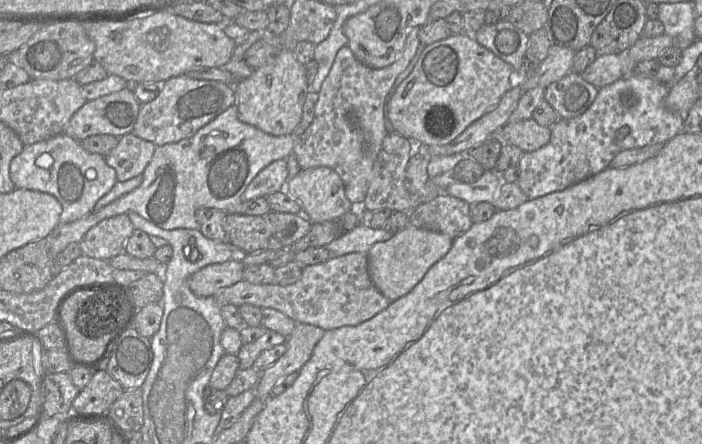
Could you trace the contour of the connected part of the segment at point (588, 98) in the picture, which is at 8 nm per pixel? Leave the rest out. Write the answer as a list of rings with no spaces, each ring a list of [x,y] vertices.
[[[571,71],[545,89],[544,99],[553,107],[560,119],[570,119],[586,112],[598,91],[599,89],[586,82],[581,74]]]

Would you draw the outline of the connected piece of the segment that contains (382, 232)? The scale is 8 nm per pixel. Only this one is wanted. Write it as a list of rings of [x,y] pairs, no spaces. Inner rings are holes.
[[[361,222],[350,232],[325,247],[330,251],[332,257],[354,252],[367,254],[375,243],[386,241],[393,235],[394,233],[388,232],[383,228],[373,229],[367,222]]]

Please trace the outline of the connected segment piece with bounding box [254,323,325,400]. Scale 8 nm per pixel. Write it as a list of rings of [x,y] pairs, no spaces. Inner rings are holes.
[[[296,323],[293,332],[286,340],[286,352],[271,366],[263,370],[254,387],[257,399],[267,400],[275,384],[299,370],[310,359],[313,349],[324,335],[321,327]]]

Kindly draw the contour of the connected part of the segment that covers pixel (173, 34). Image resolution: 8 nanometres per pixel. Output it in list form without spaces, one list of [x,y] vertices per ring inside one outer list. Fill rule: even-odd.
[[[166,9],[124,22],[100,21],[84,24],[85,31],[95,45],[94,60],[102,65],[108,75],[117,75],[130,85],[153,82],[162,84],[166,80],[185,75],[186,72],[203,67],[217,68],[227,64],[236,48],[236,43],[229,38],[223,24],[203,23],[176,15]]]

